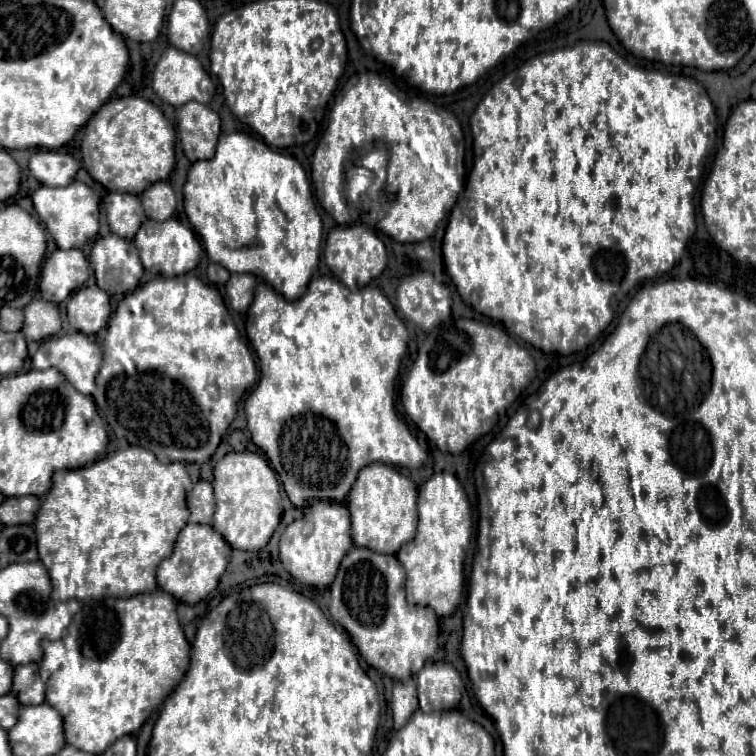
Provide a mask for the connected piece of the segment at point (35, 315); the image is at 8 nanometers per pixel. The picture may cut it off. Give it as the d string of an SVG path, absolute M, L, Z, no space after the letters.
M33 299L23 311L25 321L21 331L27 341L41 341L61 331L61 317L57 305L43 299Z

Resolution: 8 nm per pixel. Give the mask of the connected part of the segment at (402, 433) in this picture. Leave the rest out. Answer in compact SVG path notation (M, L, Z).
M315 277L303 297L285 301L273 287L259 283L247 315L247 337L259 357L259 383L245 401L247 427L253 443L265 451L295 507L303 507L313 497L343 501L357 471L369 463L381 461L419 469L428 460L429 451L423 447L427 439L422 440L421 434L419 443L417 433L411 433L395 410L395 379L409 335L403 319L379 288L367 285L351 291L335 277Z

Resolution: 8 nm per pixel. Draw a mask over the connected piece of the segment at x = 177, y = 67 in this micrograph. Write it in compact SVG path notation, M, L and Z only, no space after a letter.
M167 47L153 71L153 91L157 93L157 97L161 101L165 101L173 107L181 107L189 101L201 101L207 105L207 103L211 103L211 99L215 95L215 85L193 55L189 55L181 49L175 49L175 47Z

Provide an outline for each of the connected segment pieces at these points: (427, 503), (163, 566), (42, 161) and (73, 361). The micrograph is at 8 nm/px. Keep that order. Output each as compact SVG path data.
M451 473L433 475L419 487L419 527L413 545L403 545L397 559L407 571L407 597L417 605L427 605L439 617L451 615L463 596L465 549L473 536L471 507L465 489Z
M185 525L175 541L171 557L163 559L157 567L157 583L177 601L195 605L217 587L221 575L227 569L229 553L231 545L211 525Z
M37 151L29 159L31 175L43 185L69 185L79 169L79 163L69 153Z
M67 333L67 335L57 335L57 337L51 337L47 341L43 341L37 349L37 353L33 355L33 367L35 369L49 369L49 367L55 367L55 369L61 369L61 373L65 373L65 379L79 391L79 393L85 393L85 395L91 395L93 389L95 389L95 375L101 367L101 359L103 359L103 353L99 349L99 345L95 341L89 339L89 335L83 335L83 333Z

